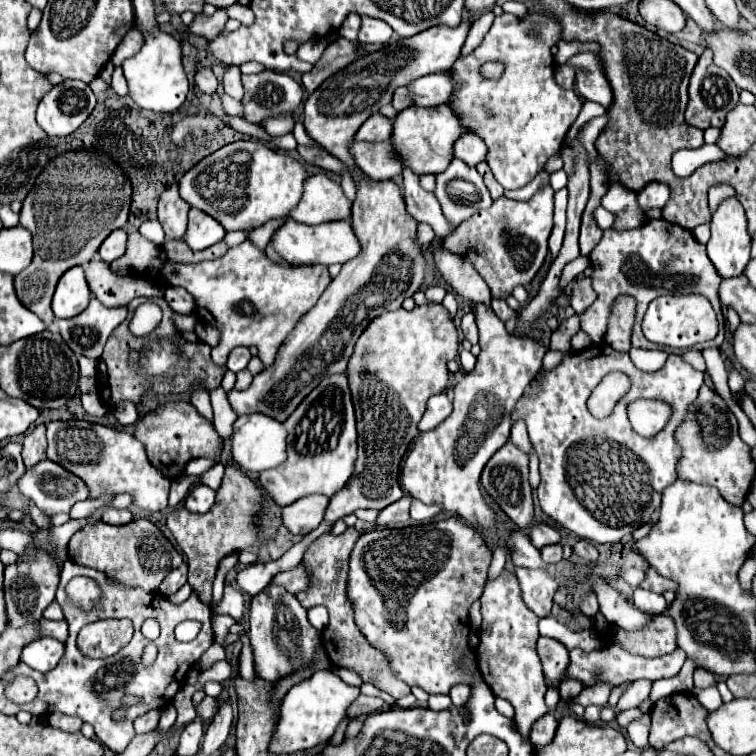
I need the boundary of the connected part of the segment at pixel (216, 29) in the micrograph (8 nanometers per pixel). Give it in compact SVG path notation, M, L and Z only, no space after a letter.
M219 8L213 16L197 14L195 20L189 24L189 32L211 40L211 38L215 38L223 30L223 26L225 26L227 20L229 20L229 16L227 16L227 10L225 8Z

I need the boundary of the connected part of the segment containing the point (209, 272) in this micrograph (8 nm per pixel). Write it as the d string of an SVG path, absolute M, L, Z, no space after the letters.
M131 232L127 240L127 250L123 258L117 258L111 268L117 270L121 266L133 268L135 272L147 272L155 276L155 258L161 260L159 274L171 286L185 288L197 304L197 314L203 322L215 326L221 332L219 344L213 348L213 362L225 364L227 356L233 348L239 346L255 346L265 366L271 366L277 354L277 348L283 344L287 334L295 328L299 318L311 310L323 290L329 286L331 276L327 266L291 266L283 268L271 262L263 252L259 252L249 240L243 244L229 248L223 258L199 264L169 264L161 248L145 240L139 232Z

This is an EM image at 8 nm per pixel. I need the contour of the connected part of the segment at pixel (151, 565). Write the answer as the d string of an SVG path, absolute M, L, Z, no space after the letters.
M133 520L125 526L111 526L97 522L95 526L85 526L75 532L69 542L69 558L77 564L91 566L105 572L111 582L141 588L145 592L157 592L161 580L167 572L175 570L183 558L173 548L173 544L163 536L163 532L149 520Z

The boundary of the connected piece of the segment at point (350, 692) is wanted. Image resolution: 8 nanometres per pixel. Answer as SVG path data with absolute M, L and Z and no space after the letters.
M319 670L311 678L297 682L295 686L291 686L291 690L285 694L281 702L277 728L269 742L269 754L293 754L299 750L313 748L317 744L327 744L329 738L333 736L333 730L345 716L349 704L357 696L359 688L345 684L331 670Z

